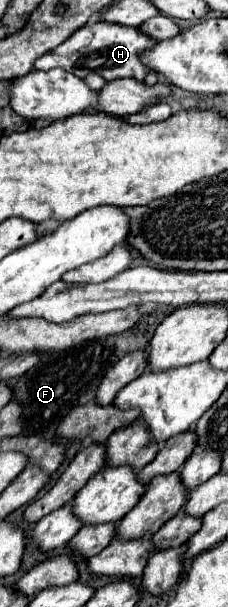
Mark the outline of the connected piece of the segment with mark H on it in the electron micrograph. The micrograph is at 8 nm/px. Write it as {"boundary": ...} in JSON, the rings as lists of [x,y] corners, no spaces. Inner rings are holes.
{"boundary":[[[92,20],[78,28],[64,44],[58,48],[50,50],[38,62],[34,64],[36,70],[52,70],[52,68],[64,68],[72,74],[84,76],[86,72],[94,72],[106,80],[116,80],[116,78],[138,78],[144,80],[150,68],[142,62],[142,54],[152,50],[156,46],[156,38],[144,34],[136,26],[122,26],[114,22],[102,22],[102,20]]]}

